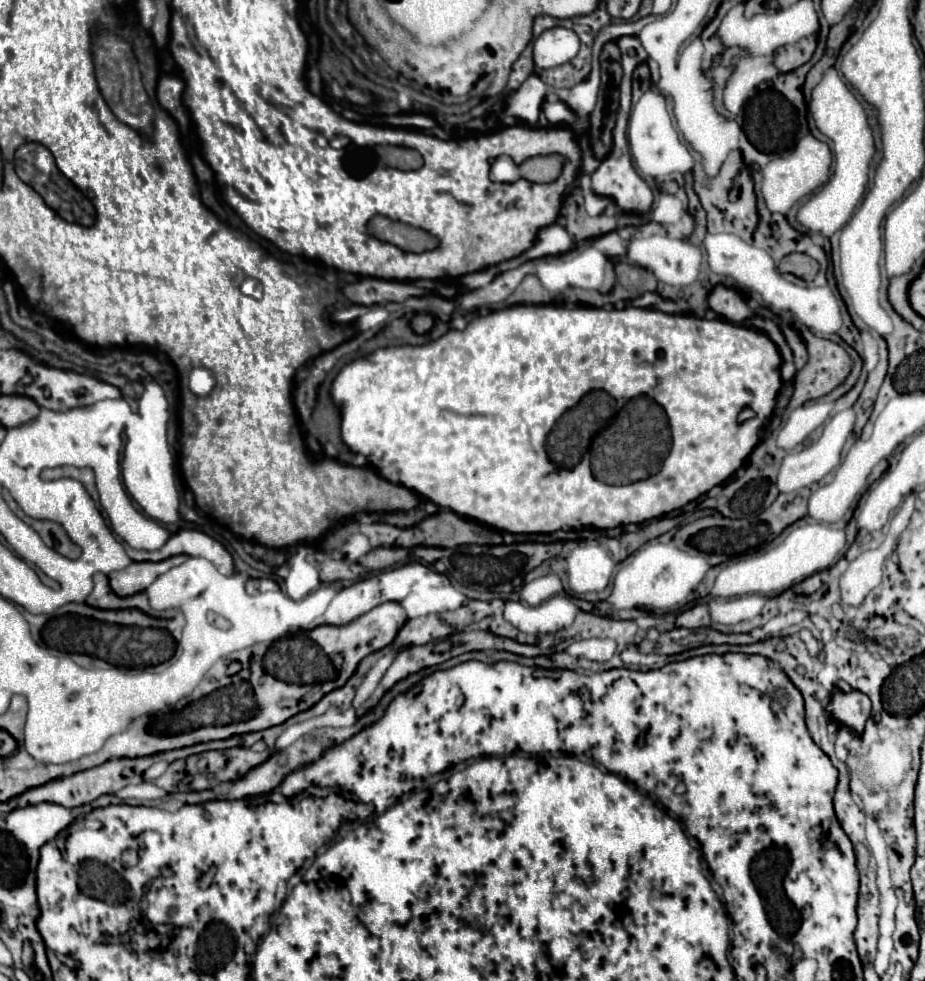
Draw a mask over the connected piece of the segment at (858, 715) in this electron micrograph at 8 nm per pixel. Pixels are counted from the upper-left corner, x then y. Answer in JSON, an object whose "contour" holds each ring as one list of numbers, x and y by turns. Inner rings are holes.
{"contour":[[836,690,826,704,826,712,830,720,848,728,854,736,862,736,864,724,870,716,870,698,860,690]]}

